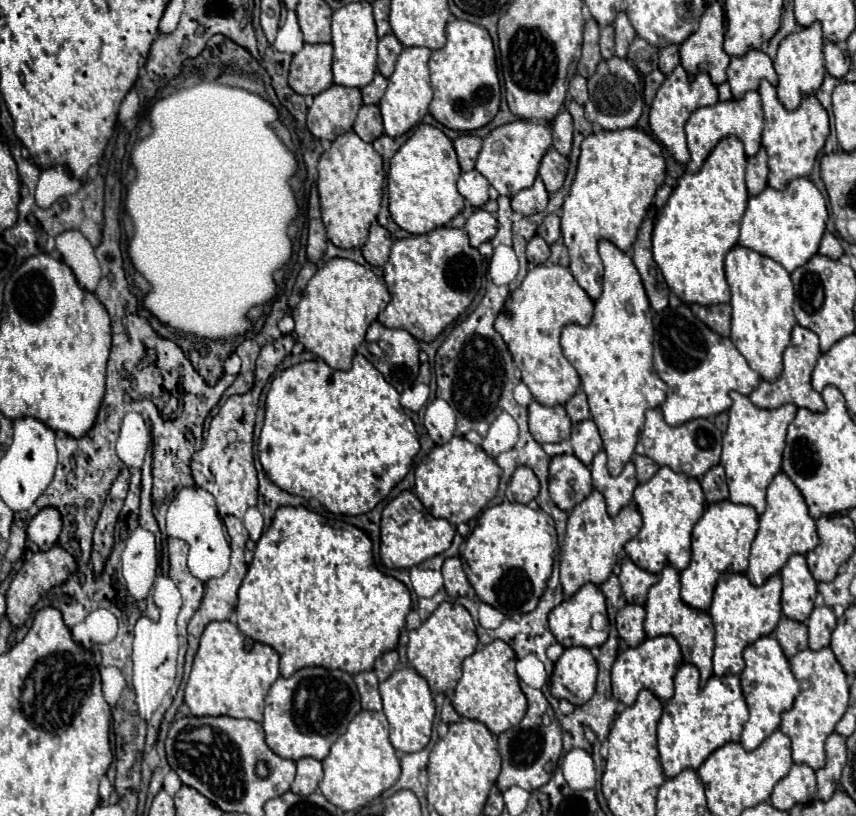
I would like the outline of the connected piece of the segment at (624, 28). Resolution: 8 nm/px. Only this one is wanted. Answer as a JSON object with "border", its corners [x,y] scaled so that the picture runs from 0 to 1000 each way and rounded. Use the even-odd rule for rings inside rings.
{"border":[[[729,15],[722,17],[722,22],[717,27],[717,37],[720,37],[720,69],[731,71],[734,59],[736,59],[738,49],[743,47],[743,39],[741,39],[741,34],[738,34],[738,29]]]}

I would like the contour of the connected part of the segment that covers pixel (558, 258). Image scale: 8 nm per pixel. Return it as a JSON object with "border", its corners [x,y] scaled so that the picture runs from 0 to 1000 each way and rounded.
{"border":[[[652,294],[650,299],[645,299],[643,304],[645,304],[643,321],[645,321],[645,324],[654,324],[654,326],[664,326],[664,306],[661,306],[661,301],[657,299],[657,294]]]}

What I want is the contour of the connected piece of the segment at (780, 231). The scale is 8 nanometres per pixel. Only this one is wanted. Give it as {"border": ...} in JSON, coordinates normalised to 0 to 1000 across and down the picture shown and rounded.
{"border":[[[932,218],[921,225],[918,233],[895,230],[890,238],[874,245],[862,301],[876,304],[890,314],[897,314],[916,326],[918,333],[928,333],[939,326],[953,309],[965,282],[967,255],[958,233],[944,218]]]}

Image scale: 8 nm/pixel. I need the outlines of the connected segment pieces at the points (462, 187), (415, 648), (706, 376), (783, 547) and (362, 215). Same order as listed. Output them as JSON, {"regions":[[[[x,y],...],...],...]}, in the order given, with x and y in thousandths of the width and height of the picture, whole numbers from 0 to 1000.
{"regions":[[[[549,208],[549,211],[540,211],[537,221],[535,221],[535,235],[556,255],[563,255],[570,248],[570,221],[558,211],[558,208]]],[[[516,738],[488,772],[479,772],[477,811],[493,831],[498,831],[505,850],[519,850],[533,843],[540,828],[540,809],[551,804],[556,794],[558,779],[549,750],[537,740]]],[[[797,373],[764,385],[764,404],[764,453],[780,473],[778,493],[771,502],[783,522],[848,505],[855,498],[853,480],[874,485],[886,475],[888,458],[874,449],[853,414],[832,407],[808,385],[806,375]]],[[[916,578],[907,581],[902,593],[897,596],[897,623],[888,632],[888,647],[879,664],[876,694],[871,699],[874,711],[881,718],[890,718],[900,706],[909,703],[916,696],[925,679],[942,679],[953,672],[956,664],[958,662],[953,654],[953,640],[944,630],[944,620],[935,608],[935,600],[925,593],[925,588],[921,588]]],[[[416,162],[397,164],[383,186],[371,199],[371,239],[374,260],[381,277],[383,294],[395,304],[411,305],[425,301],[430,279],[444,260],[449,235],[449,203],[446,191],[425,174]]]]}

